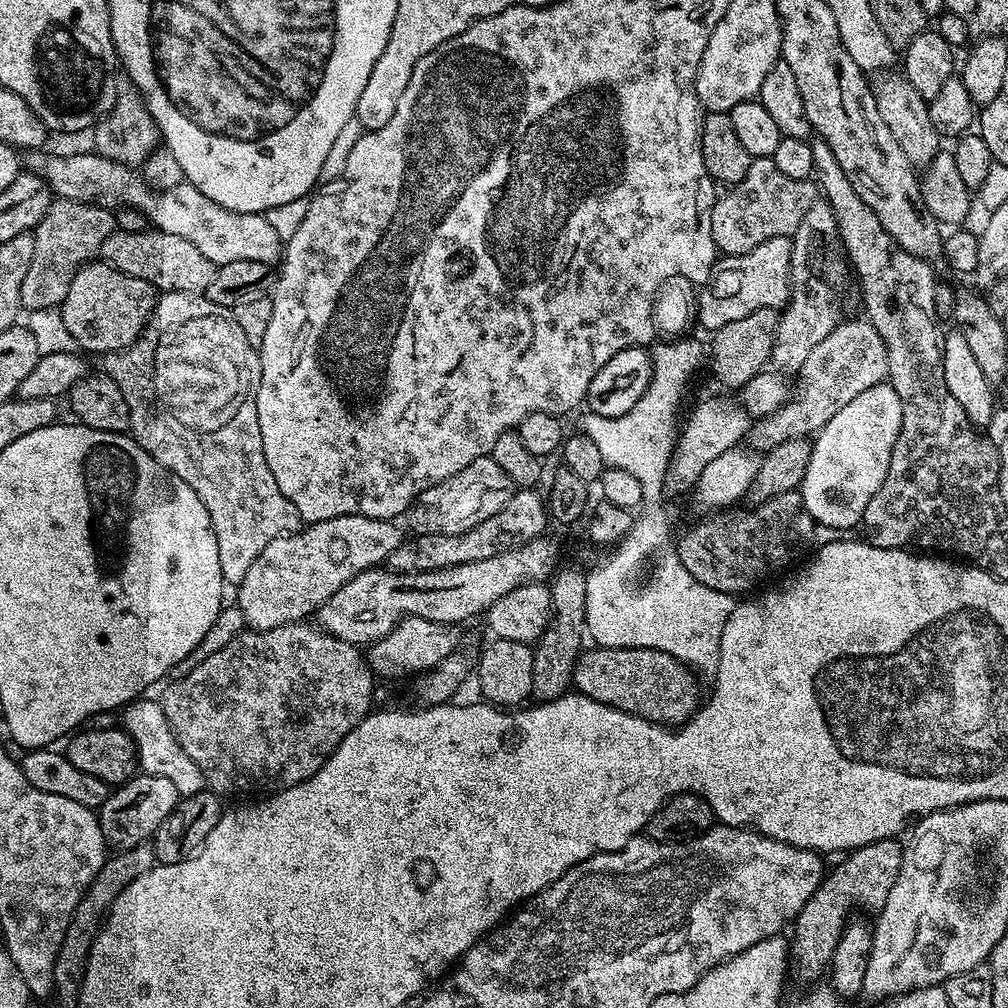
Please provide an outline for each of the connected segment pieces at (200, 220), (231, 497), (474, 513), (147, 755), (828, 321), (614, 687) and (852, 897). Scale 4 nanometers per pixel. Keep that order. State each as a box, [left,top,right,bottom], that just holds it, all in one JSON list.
[[26,150,282,266],[103,292,302,586],[406,455,514,536],[122,698,206,798],[770,198,846,378],[572,647,701,726],[790,838,904,982]]

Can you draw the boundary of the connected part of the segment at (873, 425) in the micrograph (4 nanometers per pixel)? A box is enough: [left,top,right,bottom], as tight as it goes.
[798,382,902,528]

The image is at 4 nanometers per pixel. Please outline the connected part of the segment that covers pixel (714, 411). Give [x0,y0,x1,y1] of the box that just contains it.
[664,396,754,493]

